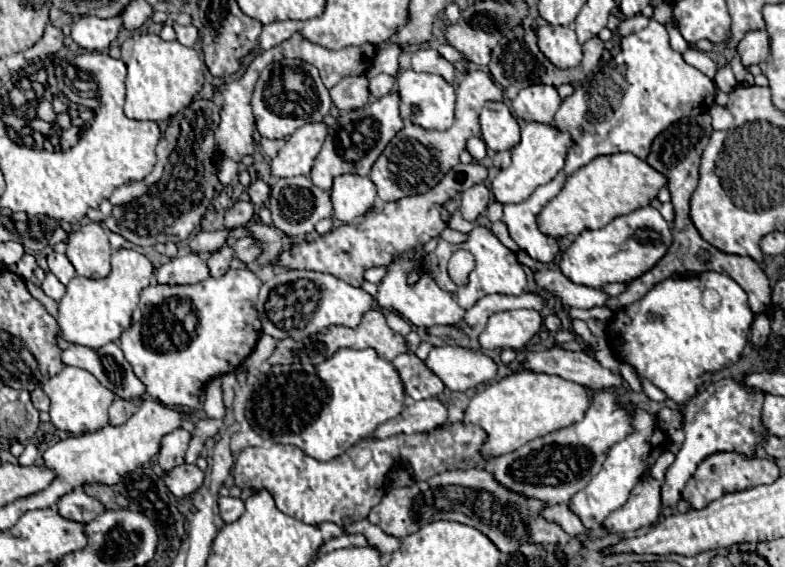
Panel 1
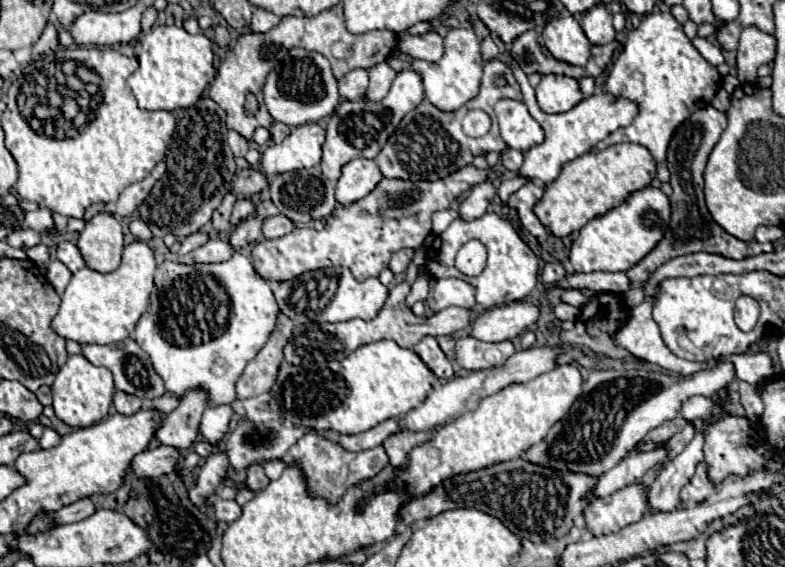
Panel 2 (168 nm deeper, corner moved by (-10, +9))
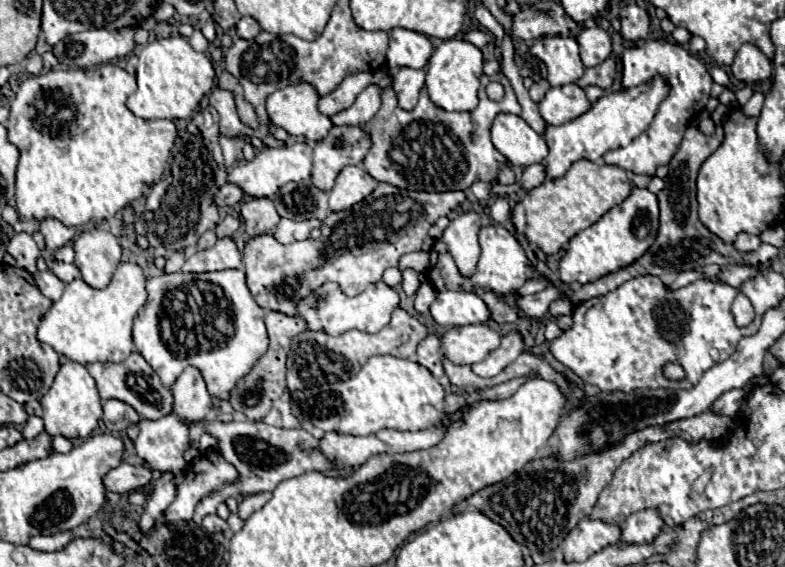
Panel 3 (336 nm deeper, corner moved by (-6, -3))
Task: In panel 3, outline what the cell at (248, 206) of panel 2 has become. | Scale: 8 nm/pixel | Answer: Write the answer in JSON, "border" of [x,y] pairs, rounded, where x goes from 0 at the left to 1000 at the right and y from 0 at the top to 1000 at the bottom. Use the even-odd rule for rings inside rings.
{"border":[[[290,379],[285,390],[278,393],[278,411],[280,411],[280,418],[285,418],[285,414],[296,414],[303,400],[306,400],[306,390],[303,390],[301,383]]]}

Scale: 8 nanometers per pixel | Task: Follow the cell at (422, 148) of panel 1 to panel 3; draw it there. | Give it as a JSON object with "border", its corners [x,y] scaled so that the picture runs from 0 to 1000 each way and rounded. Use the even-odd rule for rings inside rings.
{"border":[[[639,129],[627,136],[614,132],[611,185],[604,196],[566,196],[545,175],[543,157],[538,157],[535,178],[525,196],[507,189],[499,153],[487,157],[484,171],[487,185],[482,199],[461,224],[474,245],[474,259],[461,287],[479,319],[489,319],[520,337],[594,337],[609,316],[619,323],[629,319],[634,302],[647,291],[647,280],[642,280],[642,273],[637,273],[624,249],[624,224],[634,199],[662,199],[662,185],[650,143]],[[627,143],[634,143],[642,153],[642,171],[637,178],[627,178],[619,168],[617,150]]]}

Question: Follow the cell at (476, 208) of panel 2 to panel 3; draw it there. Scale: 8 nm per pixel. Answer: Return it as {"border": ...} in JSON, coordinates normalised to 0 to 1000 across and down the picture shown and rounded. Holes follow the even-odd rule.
{"border":[[[604,372],[583,379],[568,407],[563,411],[563,422],[578,453],[583,474],[589,485],[601,485],[611,453],[611,432],[609,432],[609,407],[611,407],[611,379]]]}

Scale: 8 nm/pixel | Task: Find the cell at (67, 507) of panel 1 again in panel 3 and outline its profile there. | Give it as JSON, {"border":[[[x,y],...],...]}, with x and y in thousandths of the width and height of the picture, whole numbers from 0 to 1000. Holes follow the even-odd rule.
{"border":[[[82,937],[82,940],[71,940],[71,944],[48,944],[48,947],[41,947],[38,951],[38,965],[46,968],[46,972],[71,972],[82,961],[87,961],[92,951],[89,937]]]}

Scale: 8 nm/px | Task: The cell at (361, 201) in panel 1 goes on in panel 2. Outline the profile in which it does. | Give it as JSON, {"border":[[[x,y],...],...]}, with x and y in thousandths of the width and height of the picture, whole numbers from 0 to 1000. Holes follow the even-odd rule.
{"border":[[[451,280],[436,295],[436,309],[428,319],[428,354],[433,362],[448,362],[487,319],[482,291],[471,280]]]}

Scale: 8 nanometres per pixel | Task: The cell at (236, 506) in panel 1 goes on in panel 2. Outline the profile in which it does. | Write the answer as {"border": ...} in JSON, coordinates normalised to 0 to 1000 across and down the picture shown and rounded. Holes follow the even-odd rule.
{"border":[[[278,880],[273,887],[273,901],[275,901],[275,912],[288,922],[296,922],[308,908],[308,894],[301,884],[285,884],[285,880]]]}

